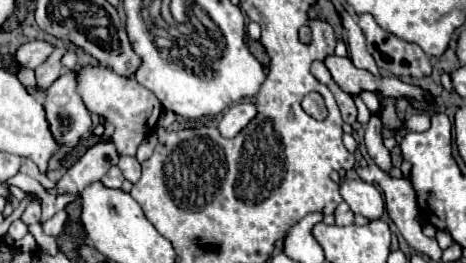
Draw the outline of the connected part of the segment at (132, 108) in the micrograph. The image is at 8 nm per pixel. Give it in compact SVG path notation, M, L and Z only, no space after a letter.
M85 65L77 67L77 93L81 95L85 107L91 113L103 115L109 123L113 123L115 129L129 129L129 131L115 131L117 137L113 137L113 143L119 151L119 155L135 155L139 143L149 135L149 117L153 115L155 109L155 119L161 111L159 99L141 87L133 77L121 77L109 67L99 67L99 65Z

